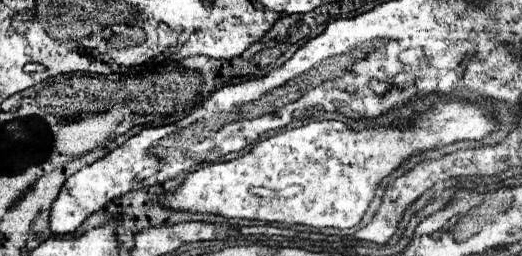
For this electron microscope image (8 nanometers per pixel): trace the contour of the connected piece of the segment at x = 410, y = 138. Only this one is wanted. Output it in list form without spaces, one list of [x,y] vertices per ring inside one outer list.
[[[441,102],[431,112],[419,114],[409,132],[399,132],[397,128],[379,128],[379,130],[349,130],[343,122],[337,120],[321,120],[309,122],[301,128],[293,128],[281,134],[275,134],[263,142],[259,142],[245,156],[215,162],[211,166],[203,166],[191,172],[183,184],[171,192],[161,194],[161,202],[173,210],[191,210],[191,212],[211,212],[229,218],[247,218],[261,222],[281,222],[281,224],[305,224],[313,228],[353,228],[361,216],[365,214],[375,186],[389,176],[403,158],[407,158],[407,150],[431,150],[439,146],[447,146],[459,140],[481,140],[489,132],[495,130],[493,118],[479,108],[477,104],[467,102]]]

